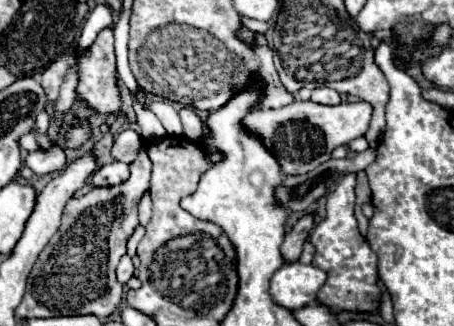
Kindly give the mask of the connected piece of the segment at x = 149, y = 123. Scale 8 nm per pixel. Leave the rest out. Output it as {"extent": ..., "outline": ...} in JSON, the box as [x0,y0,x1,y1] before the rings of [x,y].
{"extent":[133,95,167,143],"outline":[[[135,95],[133,97],[133,109],[135,109],[135,115],[137,115],[137,125],[141,127],[141,137],[147,141],[147,143],[157,143],[161,139],[167,137],[167,131],[165,127],[161,125],[161,121],[149,111],[145,109]]]}

